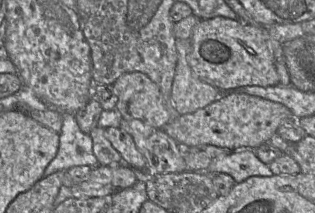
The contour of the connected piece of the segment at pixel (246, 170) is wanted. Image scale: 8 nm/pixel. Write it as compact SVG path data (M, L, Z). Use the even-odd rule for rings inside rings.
M238 148L225 157L217 157L209 165L207 172L229 174L237 183L242 183L252 176L273 176L269 165L263 163L256 155L256 149Z

